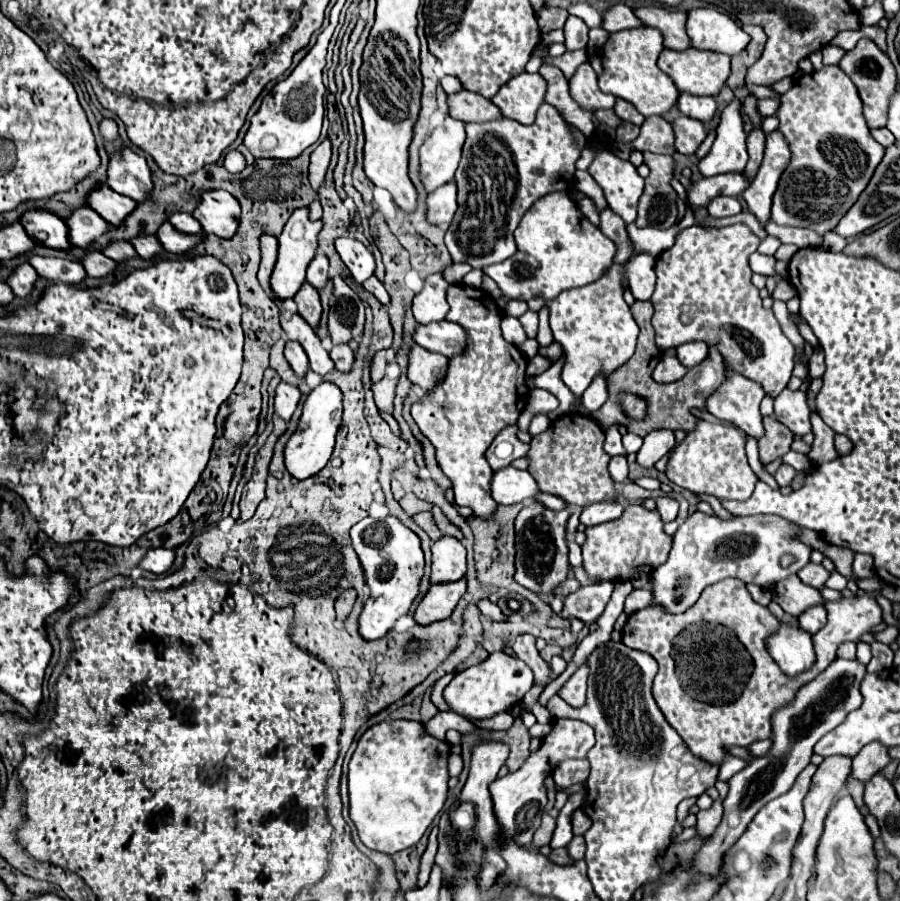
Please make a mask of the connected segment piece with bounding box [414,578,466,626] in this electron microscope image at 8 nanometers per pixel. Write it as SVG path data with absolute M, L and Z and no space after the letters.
M464 578L458 582L448 582L448 584L432 584L414 612L416 624L426 626L436 620L448 618L464 592L466 592Z

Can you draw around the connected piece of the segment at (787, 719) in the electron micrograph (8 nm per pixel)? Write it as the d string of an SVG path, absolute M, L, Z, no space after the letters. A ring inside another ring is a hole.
M836 658L822 674L818 674L812 682L802 686L796 692L796 698L782 706L772 716L772 748L766 756L754 758L748 762L744 770L734 774L728 780L728 796L724 798L724 818L714 830L714 834L702 844L696 852L692 876L704 874L708 878L716 878L722 866L722 858L726 850L744 834L756 812L768 804L772 798L788 792L796 782L798 774L810 764L810 756L814 754L814 744L834 730L844 718L862 704L860 682L866 674L866 666L856 660L840 660Z

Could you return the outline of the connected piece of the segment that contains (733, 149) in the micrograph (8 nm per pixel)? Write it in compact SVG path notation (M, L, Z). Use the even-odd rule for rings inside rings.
M734 98L722 112L720 124L716 128L716 140L706 154L698 162L698 170L702 176L716 174L740 174L748 162L746 152L746 134L742 128L742 104Z

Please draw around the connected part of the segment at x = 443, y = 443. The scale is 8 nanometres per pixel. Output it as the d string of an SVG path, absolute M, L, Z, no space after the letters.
M452 284L446 290L446 298L450 304L446 320L466 330L466 348L462 354L450 358L446 376L434 390L426 392L424 400L412 404L412 418L420 432L432 442L438 466L452 482L454 502L486 518L494 514L498 504L490 496L492 468L484 452L502 428L518 420L528 402L528 386L524 382L526 356L518 346L502 338L502 310L490 294L466 284Z

